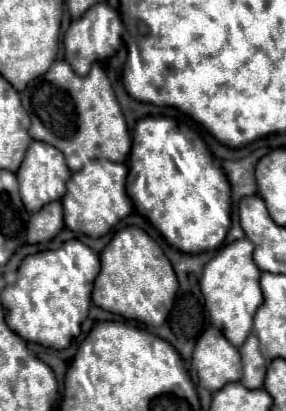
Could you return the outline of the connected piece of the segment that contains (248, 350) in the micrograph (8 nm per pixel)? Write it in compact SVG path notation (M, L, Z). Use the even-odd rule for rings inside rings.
M249 334L245 344L241 346L241 358L243 358L243 378L241 384L247 386L249 390L253 388L263 388L265 372L267 372L267 360L261 354L259 340L255 334Z

